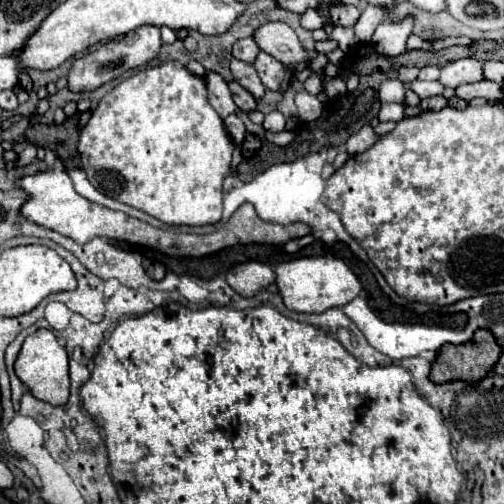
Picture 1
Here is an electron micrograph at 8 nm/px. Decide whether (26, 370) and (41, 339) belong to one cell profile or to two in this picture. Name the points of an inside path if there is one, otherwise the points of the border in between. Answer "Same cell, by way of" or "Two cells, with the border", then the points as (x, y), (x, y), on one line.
Same cell, by way of (47, 362)

